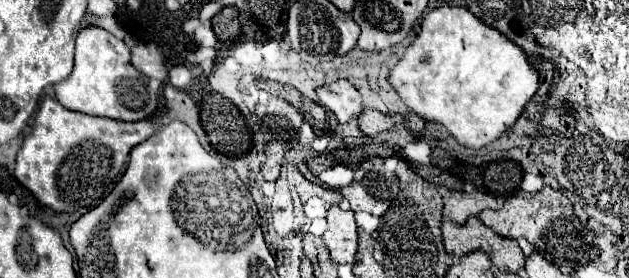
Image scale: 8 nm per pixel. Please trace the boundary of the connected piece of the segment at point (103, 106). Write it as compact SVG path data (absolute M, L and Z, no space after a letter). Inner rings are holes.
M83 28L79 32L73 72L55 84L55 94L69 110L125 122L149 118L157 108L157 94L149 92L149 78L131 66L125 42L103 28Z

